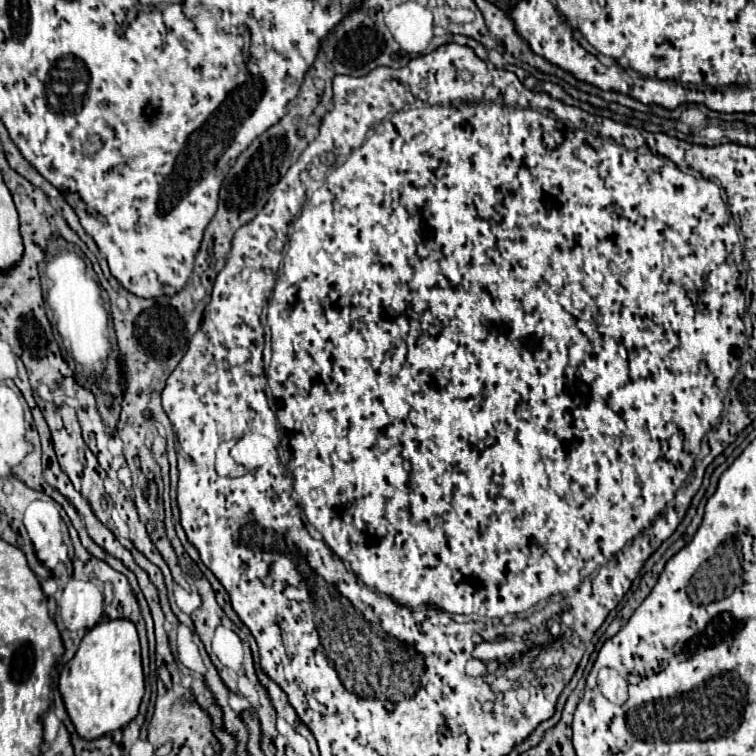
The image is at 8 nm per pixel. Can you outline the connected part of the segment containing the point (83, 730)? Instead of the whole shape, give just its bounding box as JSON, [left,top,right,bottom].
[58,619,144,741]

